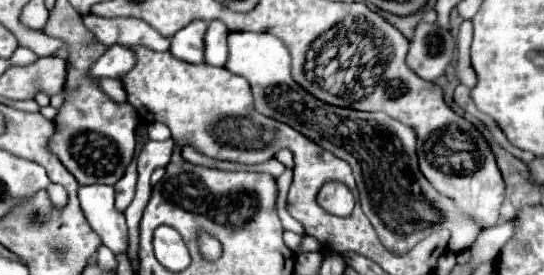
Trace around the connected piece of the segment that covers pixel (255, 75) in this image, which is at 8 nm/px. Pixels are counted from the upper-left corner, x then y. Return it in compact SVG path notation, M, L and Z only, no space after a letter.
M268 32L228 34L226 68L252 84L256 110L292 126L308 138L332 138L332 152L352 166L364 214L390 252L404 254L424 236L440 228L452 232L454 250L466 250L478 238L480 228L454 204L454 200L436 192L436 188L422 176L416 158L414 130L398 120L382 120L380 112L358 112L314 98L294 82L290 60L286 44Z

